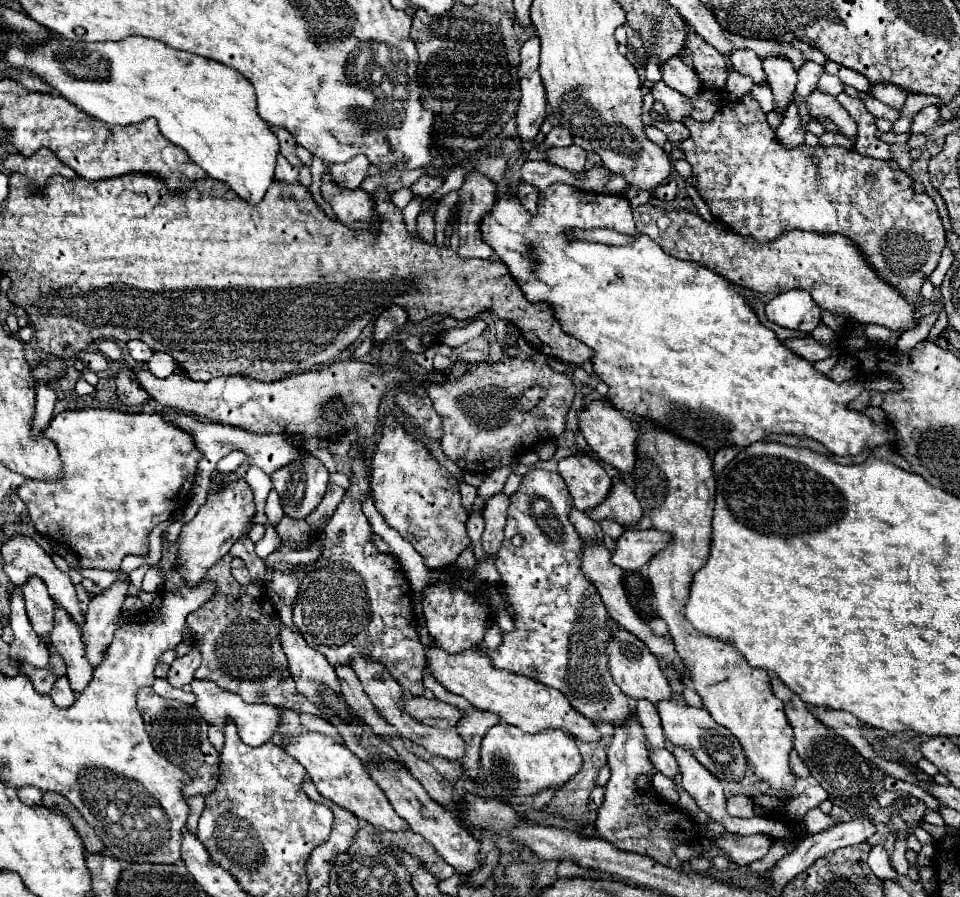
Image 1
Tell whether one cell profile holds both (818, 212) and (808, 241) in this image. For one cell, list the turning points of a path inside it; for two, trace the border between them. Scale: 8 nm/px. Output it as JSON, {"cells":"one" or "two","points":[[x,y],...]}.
{"cells":"two","points":[[754,239],[759,243],[765,244],[779,238],[784,232],[796,230],[819,232],[820,234],[839,234],[849,238],[863,252]]}

